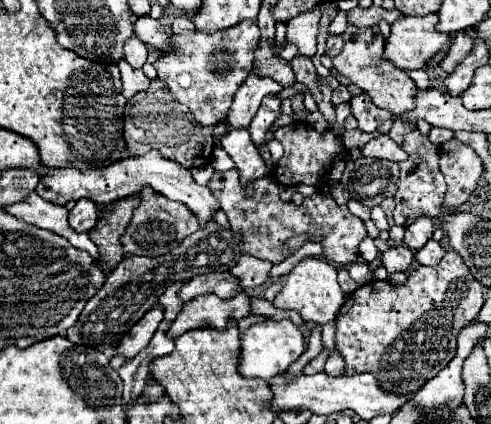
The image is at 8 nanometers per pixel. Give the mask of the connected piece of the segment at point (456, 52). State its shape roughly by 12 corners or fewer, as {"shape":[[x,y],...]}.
{"shape":[[456,32],[448,56],[440,68],[446,74],[468,56],[474,40]]}

